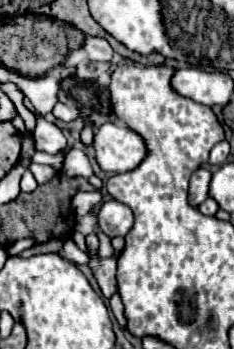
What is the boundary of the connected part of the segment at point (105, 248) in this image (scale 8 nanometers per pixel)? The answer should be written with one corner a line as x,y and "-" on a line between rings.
99,228
96,231
99,239
98,255
100,258
107,258
113,255
114,249
111,244
111,238
105,235

